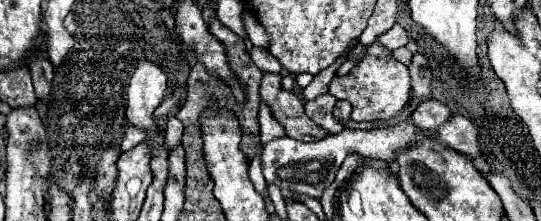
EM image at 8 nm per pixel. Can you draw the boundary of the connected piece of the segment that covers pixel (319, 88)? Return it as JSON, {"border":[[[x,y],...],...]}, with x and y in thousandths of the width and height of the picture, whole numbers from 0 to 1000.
{"border":[[[654,181],[651,190],[651,208],[645,208],[636,226],[636,235],[623,262],[621,281],[610,294],[603,317],[595,317],[591,330],[579,348],[577,371],[560,403],[560,443],[562,452],[580,452],[580,443],[604,421],[606,412],[606,380],[617,348],[621,317],[628,308],[628,299],[640,276],[641,253],[645,249],[647,231],[660,208],[664,195],[662,181]]]}

